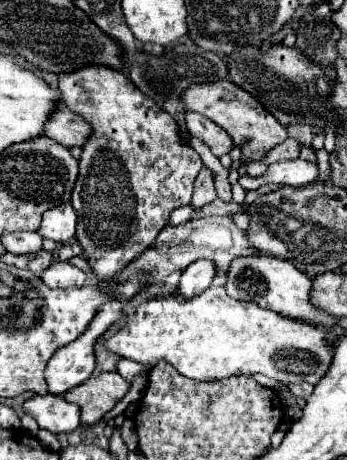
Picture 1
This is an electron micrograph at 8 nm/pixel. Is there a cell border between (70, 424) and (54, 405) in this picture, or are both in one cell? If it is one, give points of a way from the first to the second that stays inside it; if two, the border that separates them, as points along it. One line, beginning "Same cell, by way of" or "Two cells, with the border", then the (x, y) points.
Same cell, by way of (69, 424)

